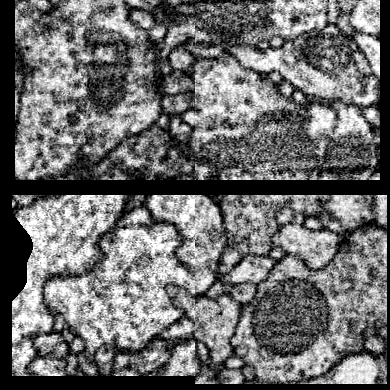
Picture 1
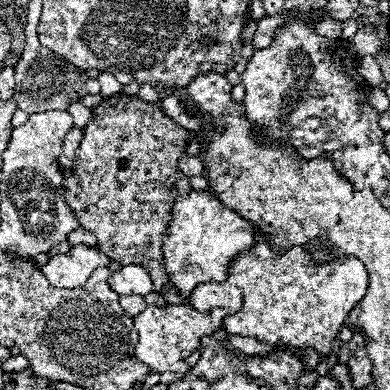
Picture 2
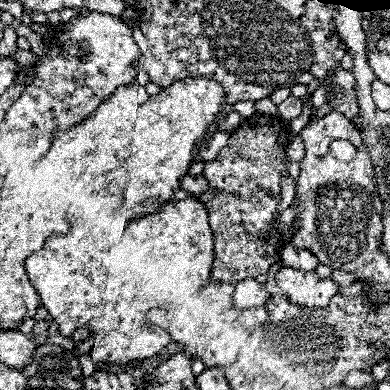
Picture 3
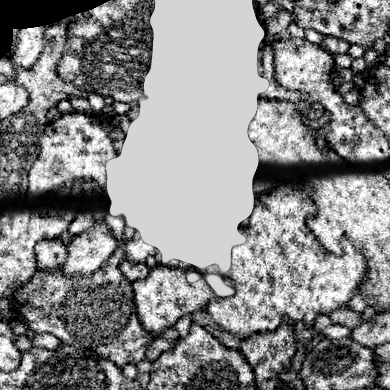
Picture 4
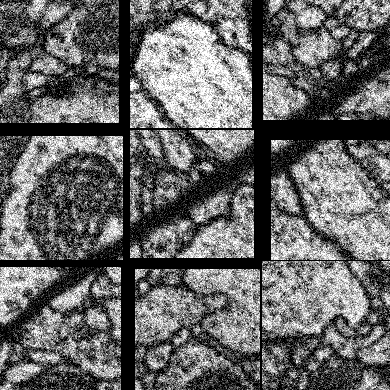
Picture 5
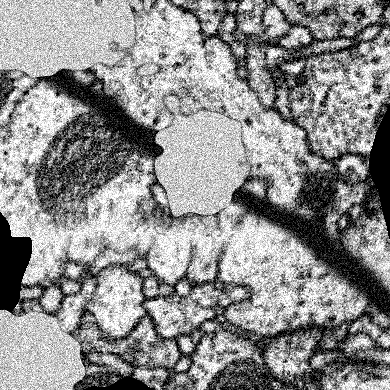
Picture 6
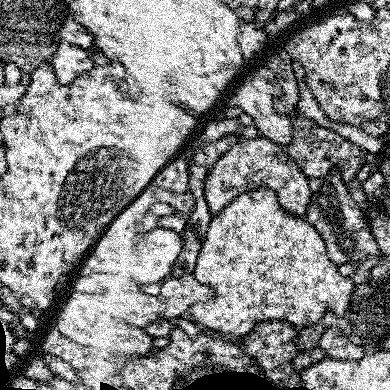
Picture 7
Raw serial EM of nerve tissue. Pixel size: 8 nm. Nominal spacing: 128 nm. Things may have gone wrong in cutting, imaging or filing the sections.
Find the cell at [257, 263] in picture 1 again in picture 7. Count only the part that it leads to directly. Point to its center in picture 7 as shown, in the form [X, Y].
[151, 263]

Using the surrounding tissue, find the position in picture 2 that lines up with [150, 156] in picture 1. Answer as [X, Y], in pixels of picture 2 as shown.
[244, 178]

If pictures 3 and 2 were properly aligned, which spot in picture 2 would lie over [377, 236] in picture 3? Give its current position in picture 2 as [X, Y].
[8, 224]

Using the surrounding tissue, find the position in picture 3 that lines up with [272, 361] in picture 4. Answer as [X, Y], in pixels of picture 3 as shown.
[107, 386]

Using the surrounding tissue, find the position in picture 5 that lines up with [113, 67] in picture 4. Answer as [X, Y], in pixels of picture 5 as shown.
[103, 38]

